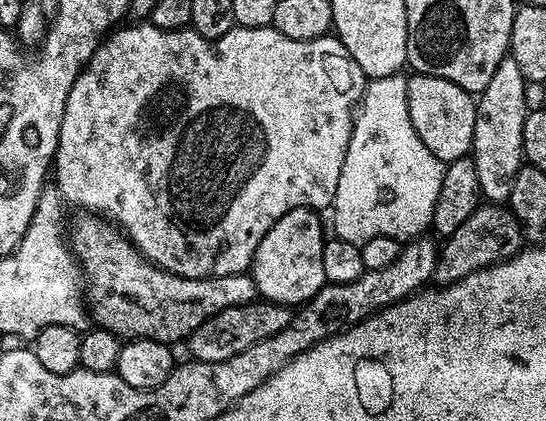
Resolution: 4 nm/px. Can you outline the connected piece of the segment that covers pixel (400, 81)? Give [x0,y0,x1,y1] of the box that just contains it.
[331,74,445,246]

